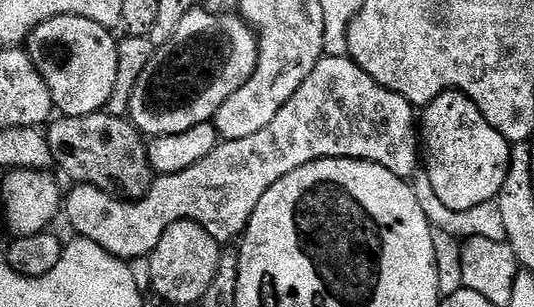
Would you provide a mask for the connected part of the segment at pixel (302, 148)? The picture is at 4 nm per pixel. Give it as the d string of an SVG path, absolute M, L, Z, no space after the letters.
M321 56L318 64L314 64L314 72L310 72L310 76L306 76L306 80L302 80L302 84L298 88L298 92L294 92L294 96L290 96L290 100L286 100L286 104L278 112L278 116L274 116L274 120L270 120L270 124L266 124L266 128L262 128L257 134L246 136L245 138L230 138L221 141L214 149L211 150L202 160L198 160L198 164L194 164L190 168L186 168L177 174L159 175L149 186L144 197L135 200L121 200L117 195L107 194L104 190L100 190L97 186L85 186L83 184L73 185L72 191L67 191L66 197L62 202L63 217L68 217L70 225L76 229L75 233L79 237L86 240L94 240L94 244L98 248L106 248L106 252L110 252L115 258L123 258L125 260L133 260L132 258L147 259L152 249L156 247L158 240L164 229L175 222L196 222L202 228L206 228L206 232L210 232L210 236L214 236L216 241L221 244L239 239L243 235L245 228L248 226L250 216L254 212L254 208L258 204L258 200L262 198L264 193L269 190L282 176L289 174L294 168L300 168L302 164L313 162L318 158L361 158L363 162L373 162L382 168L386 168L390 172L394 172L394 176L405 180L411 179L416 174L418 167L421 165L422 158L418 153L418 114L411 102L407 102L398 92L394 92L390 88L386 88L382 84L378 84L357 62L353 62L351 58L345 56L343 58L330 58Z

